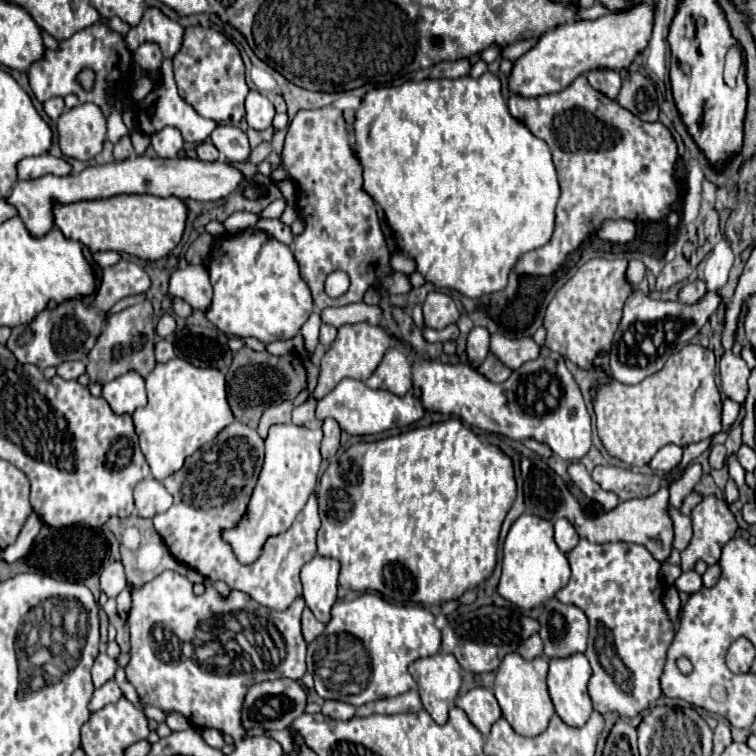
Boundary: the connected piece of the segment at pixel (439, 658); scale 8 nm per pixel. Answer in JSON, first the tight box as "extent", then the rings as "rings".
{"extent":[410,652,462,724],"rings":[[[442,652],[428,658],[418,658],[410,666],[410,674],[418,682],[424,710],[436,724],[444,724],[448,720],[448,708],[456,700],[462,684],[456,658]]]}

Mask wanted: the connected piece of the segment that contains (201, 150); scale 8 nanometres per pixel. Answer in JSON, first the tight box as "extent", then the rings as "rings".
{"extent":[196,142,218,162],"rings":[[[202,142],[202,144],[198,144],[198,148],[196,148],[196,154],[198,154],[198,158],[200,160],[204,160],[204,162],[214,162],[214,160],[218,160],[218,150],[216,150],[216,146],[212,146],[212,142]]]}

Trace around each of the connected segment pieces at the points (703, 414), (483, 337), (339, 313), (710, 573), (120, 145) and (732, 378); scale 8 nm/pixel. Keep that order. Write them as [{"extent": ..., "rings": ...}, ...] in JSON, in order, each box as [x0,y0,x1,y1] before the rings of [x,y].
[{"extent":[592,344,724,468],"rings":[[[688,344],[672,354],[660,372],[644,378],[640,384],[624,386],[612,380],[600,390],[592,390],[592,398],[602,444],[612,456],[632,468],[646,466],[666,444],[686,448],[724,430],[720,422],[722,398],[714,380],[714,354],[696,344]]]},{"extent":[468,328,490,368],"rings":[[[474,328],[468,336],[468,364],[472,368],[480,366],[480,362],[484,362],[484,358],[488,356],[488,346],[490,346],[490,334],[484,328]]]},{"extent":[320,304,380,328],"rings":[[[348,304],[338,308],[324,308],[320,312],[324,324],[332,324],[336,328],[344,324],[356,324],[356,322],[368,322],[368,324],[380,324],[380,310],[378,306],[368,304]]]},{"extent":[702,563,721,588],"rings":[[[719,563],[708,566],[707,570],[702,575],[702,580],[703,580],[704,586],[710,588],[710,587],[716,585],[716,583],[719,580],[720,575],[721,575],[721,567],[720,567]]]},{"extent":[114,136,136,160],"rings":[[[122,136],[114,144],[114,160],[126,160],[126,158],[132,158],[132,156],[136,156],[136,152],[134,152],[134,146],[130,142],[130,136]]]},{"extent":[720,352,750,402],"rings":[[[724,352],[722,360],[720,360],[722,392],[736,402],[744,402],[746,392],[748,392],[748,378],[750,378],[750,368],[742,360],[742,356]]]}]

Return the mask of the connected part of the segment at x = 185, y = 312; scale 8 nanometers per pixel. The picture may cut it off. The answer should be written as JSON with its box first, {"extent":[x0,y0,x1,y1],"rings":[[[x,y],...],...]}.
{"extent":[170,296,192,318],"rings":[[[170,296],[170,298],[172,298],[172,312],[174,312],[174,316],[182,316],[182,318],[190,316],[192,306],[188,302],[184,302],[182,298],[176,298],[176,296]]]}

